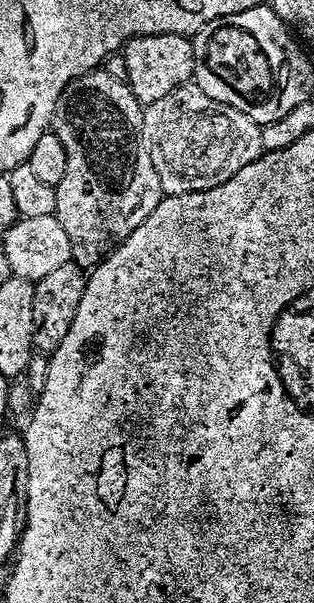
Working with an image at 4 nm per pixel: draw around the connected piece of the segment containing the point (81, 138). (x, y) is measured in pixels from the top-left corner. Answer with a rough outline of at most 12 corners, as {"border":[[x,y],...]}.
{"border":[[72,78],[53,214],[82,268],[162,198],[128,82]]}

